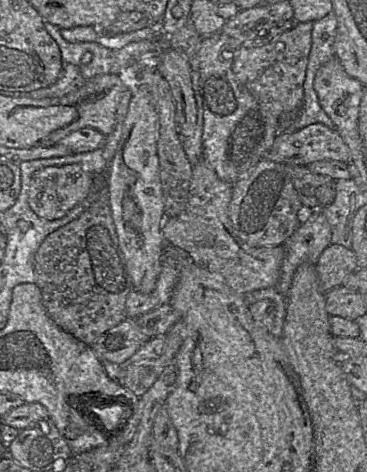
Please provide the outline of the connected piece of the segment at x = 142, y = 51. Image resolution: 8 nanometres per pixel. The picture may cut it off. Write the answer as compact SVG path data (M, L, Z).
M46 21L44 26L49 35L58 44L63 63L70 63L77 66L85 81L102 74L125 74L129 65L141 59L155 58L165 49L165 38L163 35L160 40L143 40L130 43L121 49L111 49L103 46L97 41L75 43L68 42L61 36L61 31L57 26Z

